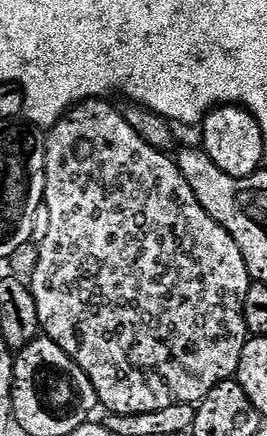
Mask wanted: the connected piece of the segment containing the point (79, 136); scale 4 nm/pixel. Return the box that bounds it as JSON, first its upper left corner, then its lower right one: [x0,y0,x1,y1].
[30,99,250,415]

